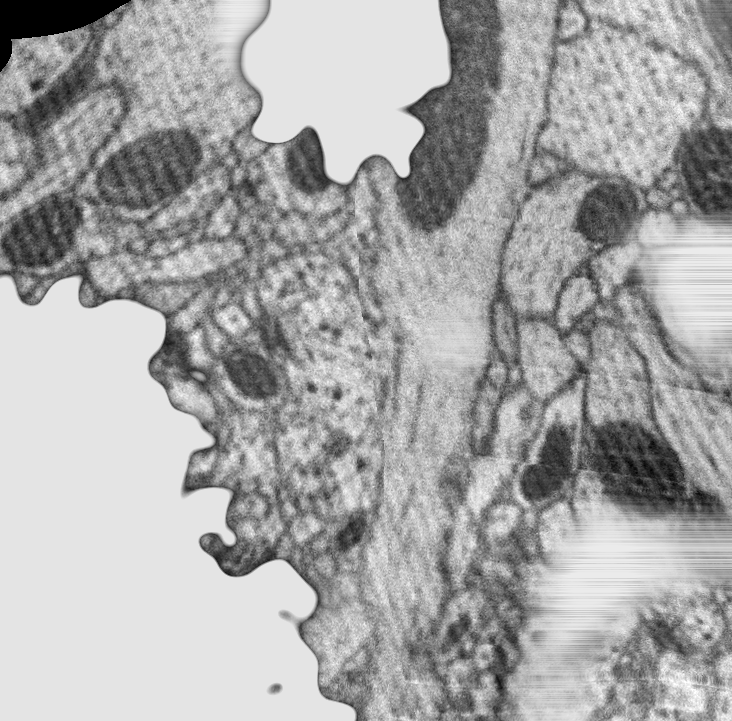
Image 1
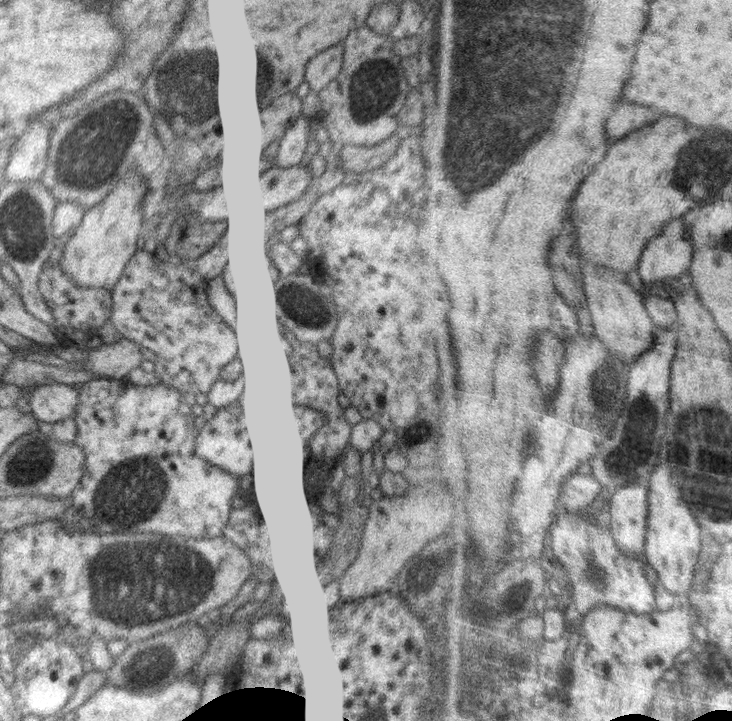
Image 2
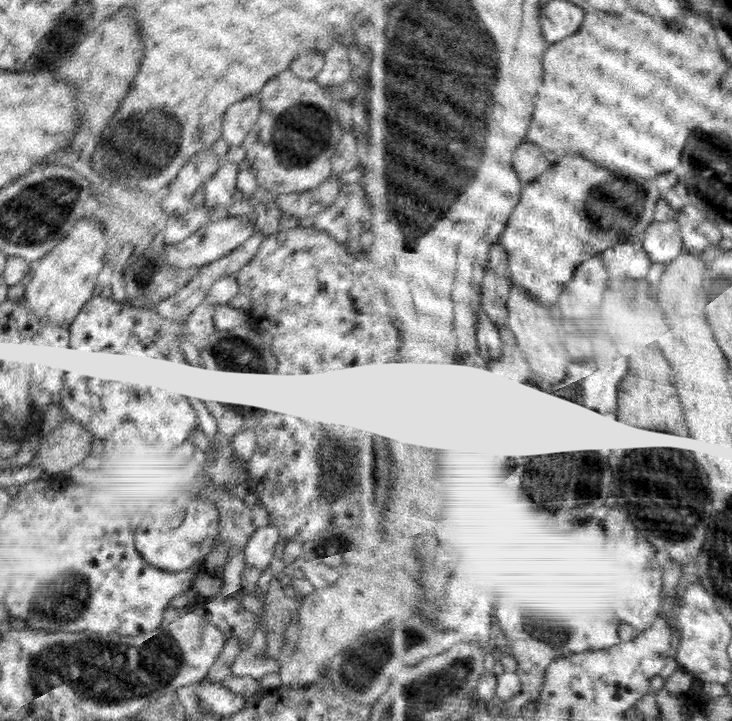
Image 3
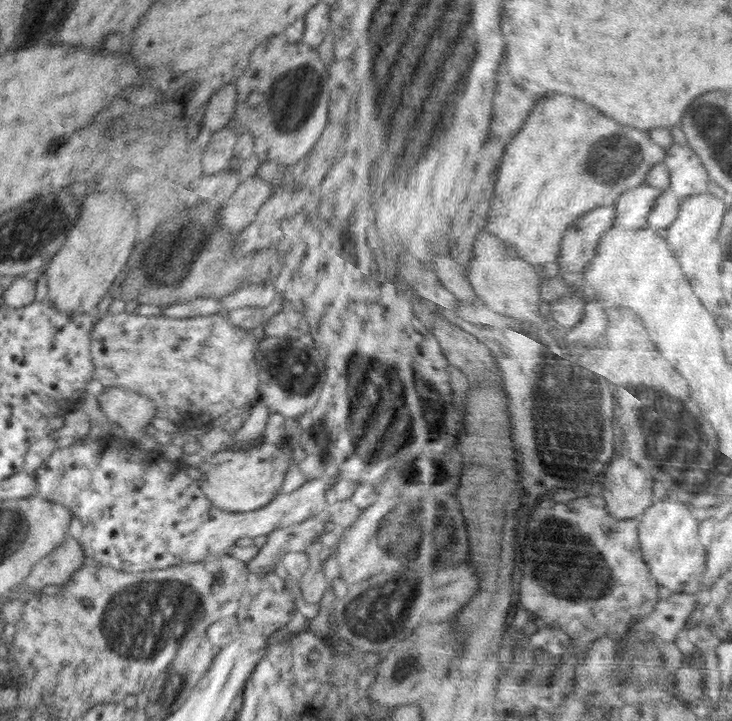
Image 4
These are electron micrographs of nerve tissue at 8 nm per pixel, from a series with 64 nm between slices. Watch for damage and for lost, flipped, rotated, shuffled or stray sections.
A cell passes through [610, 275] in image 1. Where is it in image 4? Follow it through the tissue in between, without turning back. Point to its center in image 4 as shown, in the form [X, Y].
[636, 206]

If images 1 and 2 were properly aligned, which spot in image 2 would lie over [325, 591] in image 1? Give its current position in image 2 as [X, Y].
[395, 486]

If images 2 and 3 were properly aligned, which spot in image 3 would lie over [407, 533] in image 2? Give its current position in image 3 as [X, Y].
[342, 627]

